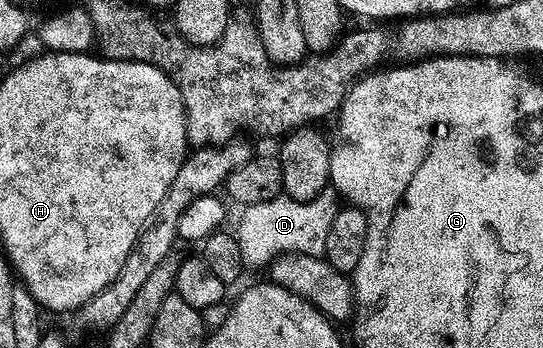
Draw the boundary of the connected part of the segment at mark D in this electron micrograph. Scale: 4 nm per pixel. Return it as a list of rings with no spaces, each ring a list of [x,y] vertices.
[[[330,186],[321,190],[312,201],[295,201],[282,195],[269,202],[246,205],[242,209],[243,217],[239,220],[237,231],[244,265],[251,267],[252,264],[259,268],[263,264],[264,267],[287,252],[323,256],[325,238],[329,238],[329,226],[333,226],[333,218],[340,207],[337,193]]]

